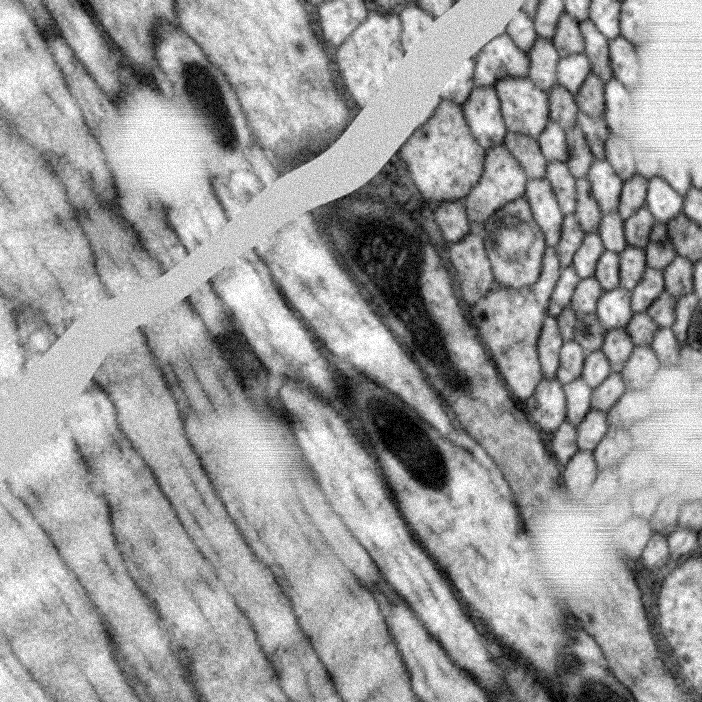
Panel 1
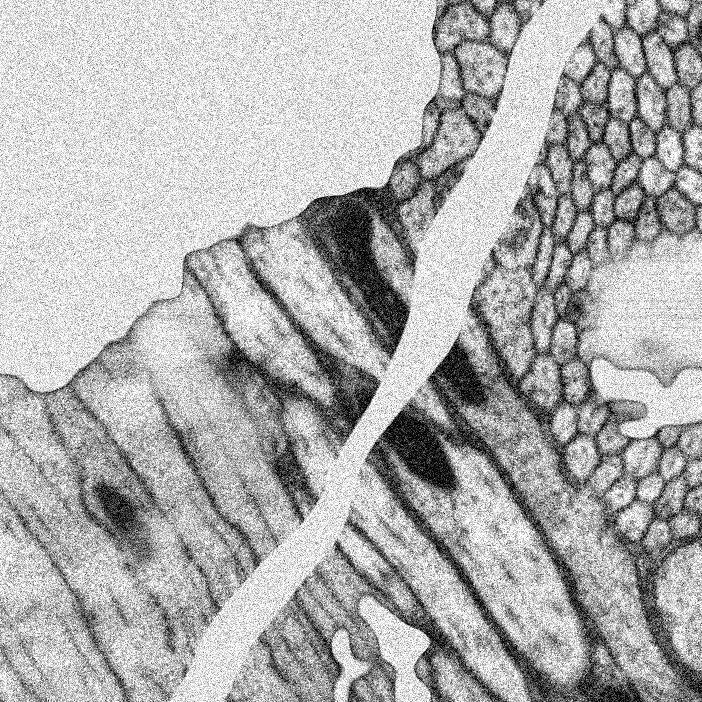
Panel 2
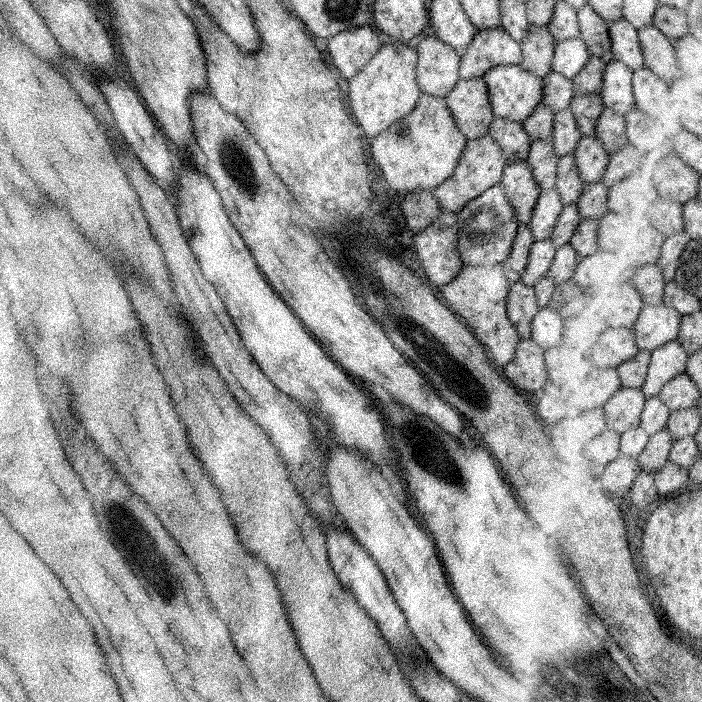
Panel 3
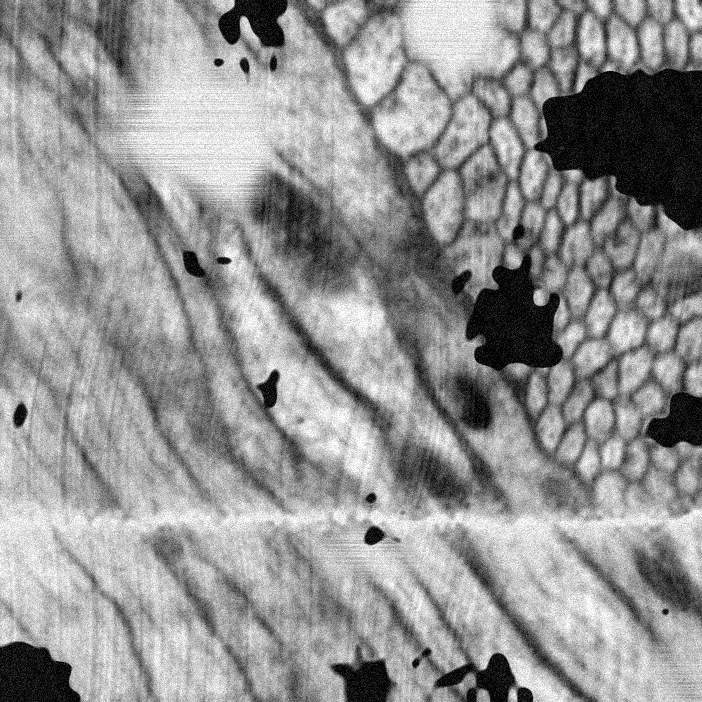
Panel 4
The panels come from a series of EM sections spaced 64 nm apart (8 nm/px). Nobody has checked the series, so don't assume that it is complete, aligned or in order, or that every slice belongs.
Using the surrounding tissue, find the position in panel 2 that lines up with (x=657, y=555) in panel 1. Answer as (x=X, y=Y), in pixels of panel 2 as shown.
(x=653, y=542)

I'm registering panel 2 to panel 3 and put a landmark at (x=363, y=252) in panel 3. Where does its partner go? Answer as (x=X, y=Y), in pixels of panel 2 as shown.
(x=352, y=227)

